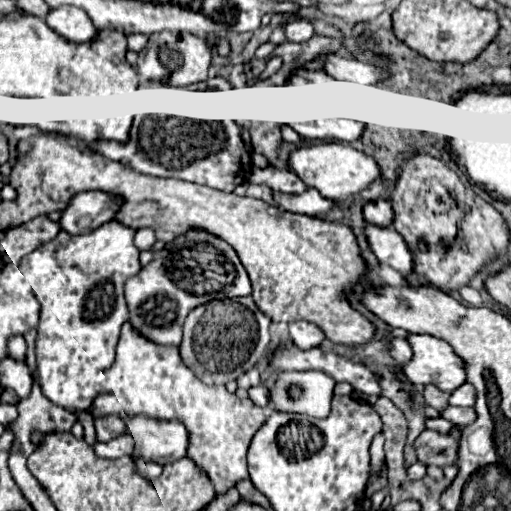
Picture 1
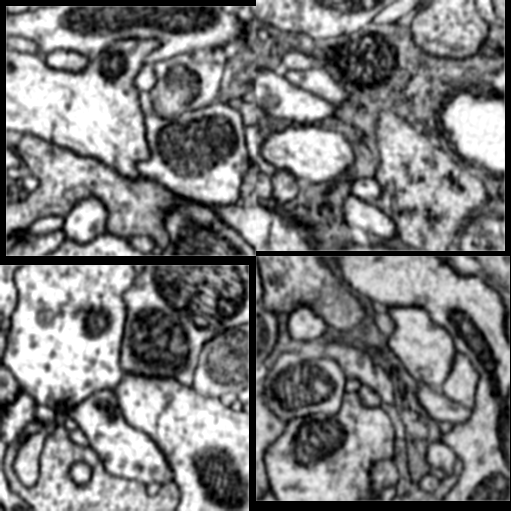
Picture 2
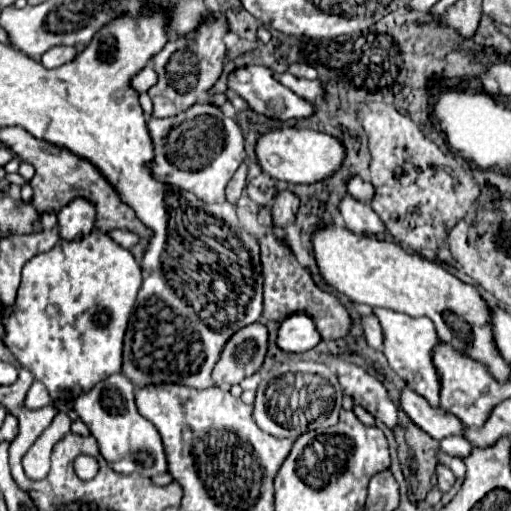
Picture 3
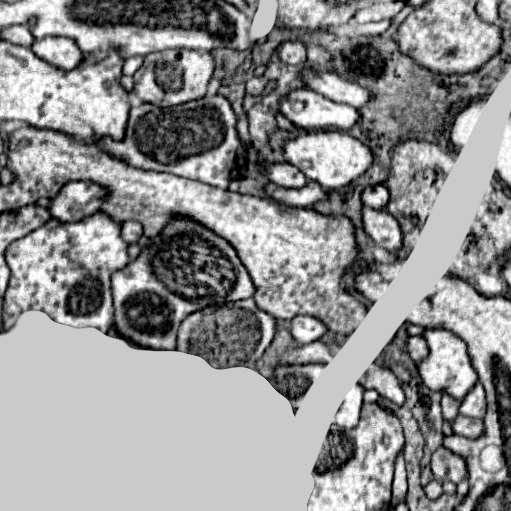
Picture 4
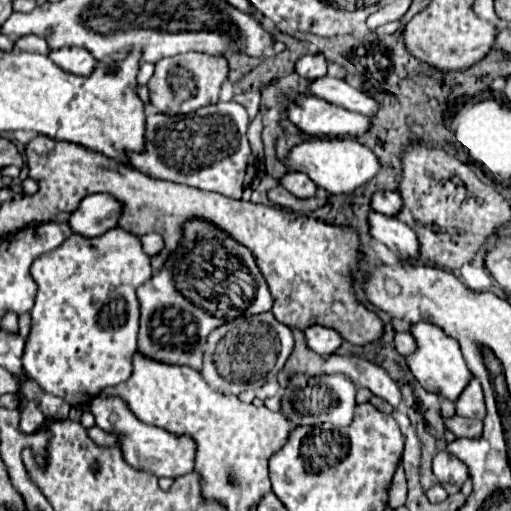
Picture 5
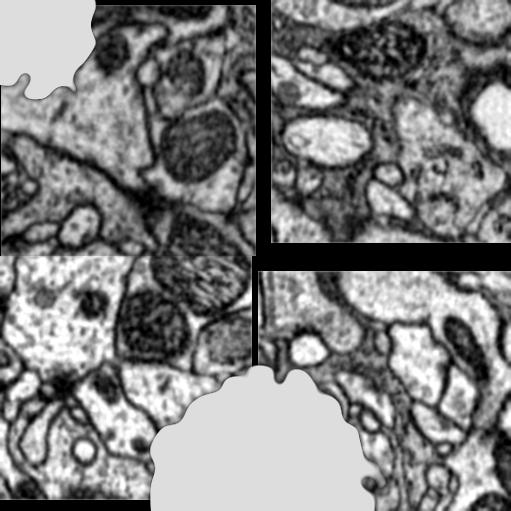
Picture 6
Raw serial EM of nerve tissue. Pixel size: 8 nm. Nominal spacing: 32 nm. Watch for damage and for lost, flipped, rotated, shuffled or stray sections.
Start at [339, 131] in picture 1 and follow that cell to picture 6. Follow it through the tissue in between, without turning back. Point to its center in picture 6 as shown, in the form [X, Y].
[292, 88]

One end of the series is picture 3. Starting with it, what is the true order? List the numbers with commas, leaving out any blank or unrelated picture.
3, 6, 2, 5, 4, 1

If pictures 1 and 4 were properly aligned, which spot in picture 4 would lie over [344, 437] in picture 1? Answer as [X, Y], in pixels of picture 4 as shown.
[371, 446]

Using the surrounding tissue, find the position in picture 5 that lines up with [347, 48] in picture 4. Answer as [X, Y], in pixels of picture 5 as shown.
[355, 52]

